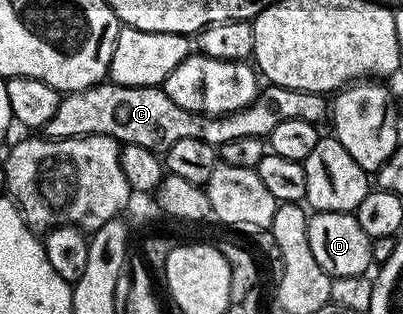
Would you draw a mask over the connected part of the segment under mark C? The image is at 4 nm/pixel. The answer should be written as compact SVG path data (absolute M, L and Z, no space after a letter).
M104 82L94 84L83 92L66 93L59 101L57 114L49 118L41 132L44 137L53 140L68 140L74 136L111 136L120 145L136 144L163 154L169 146L173 146L173 142L181 142L181 138L201 138L201 142L218 146L233 142L233 138L270 137L271 132L281 122L289 122L289 118L301 118L319 126L328 116L329 100L326 95L289 90L276 84L264 87L249 106L233 114L206 116L177 106L177 102L173 102L173 98L169 98L162 87L130 88Z

